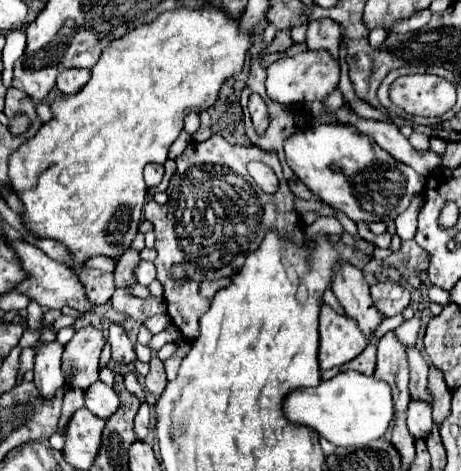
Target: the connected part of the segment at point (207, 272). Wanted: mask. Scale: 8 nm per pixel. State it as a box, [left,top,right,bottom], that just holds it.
[144,136,302,340]

